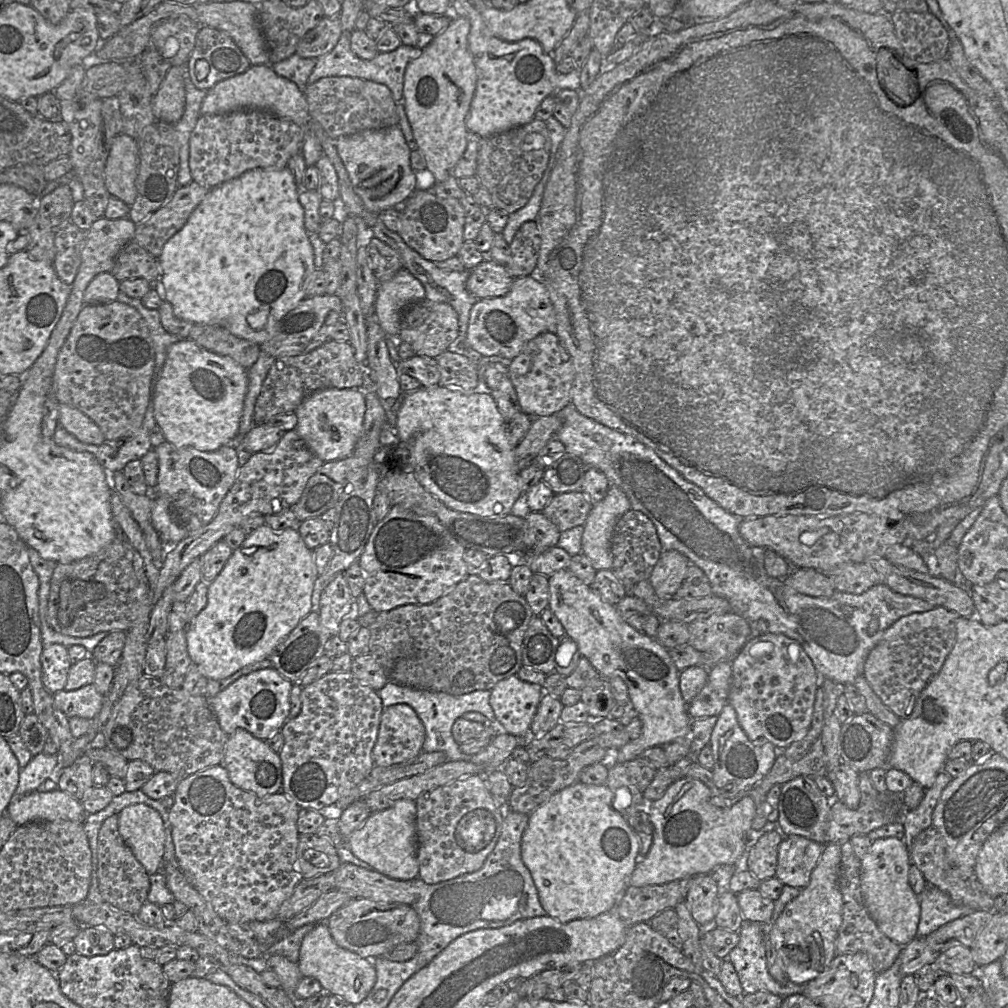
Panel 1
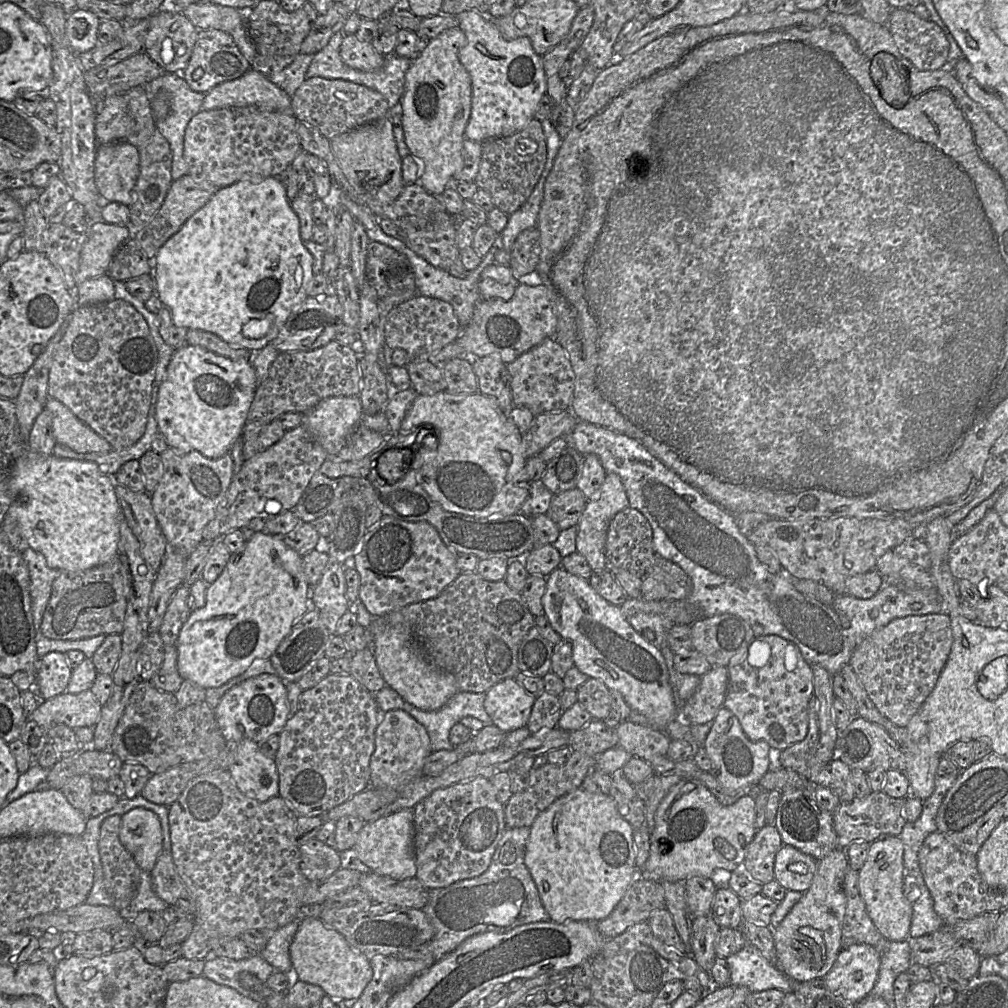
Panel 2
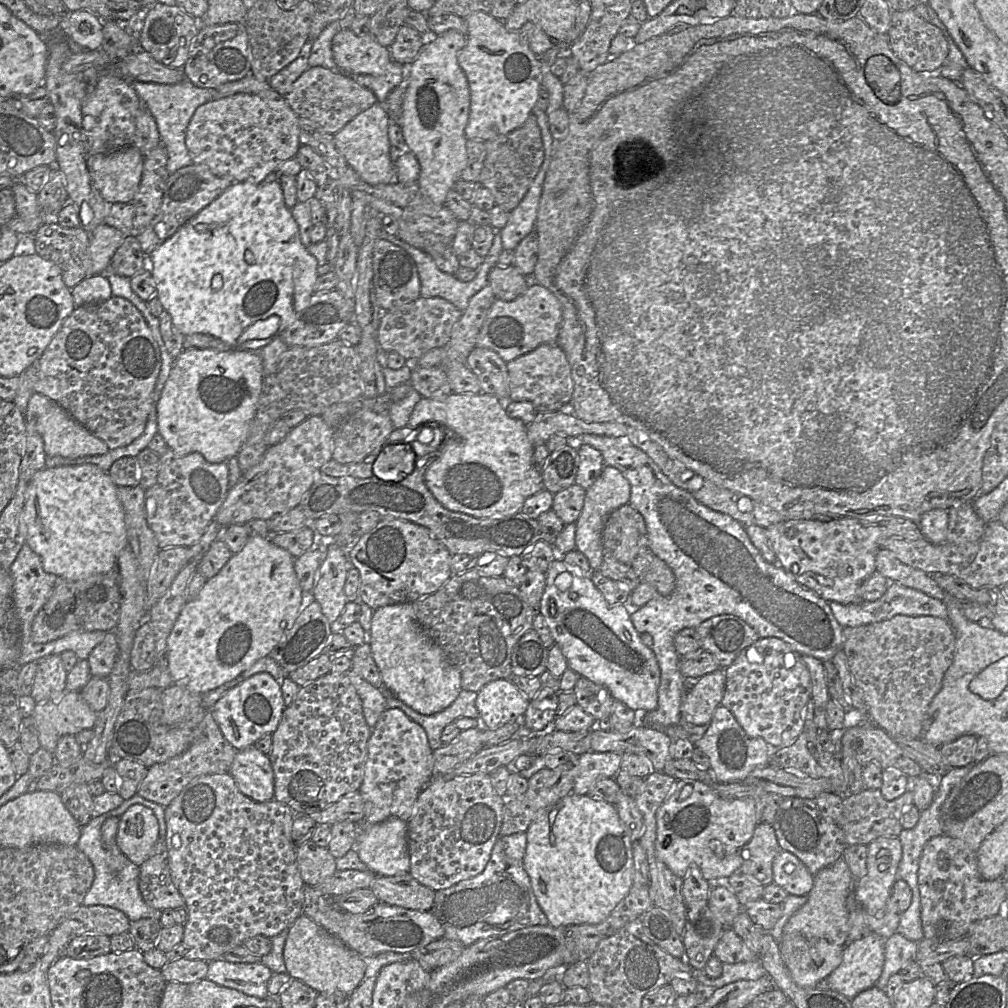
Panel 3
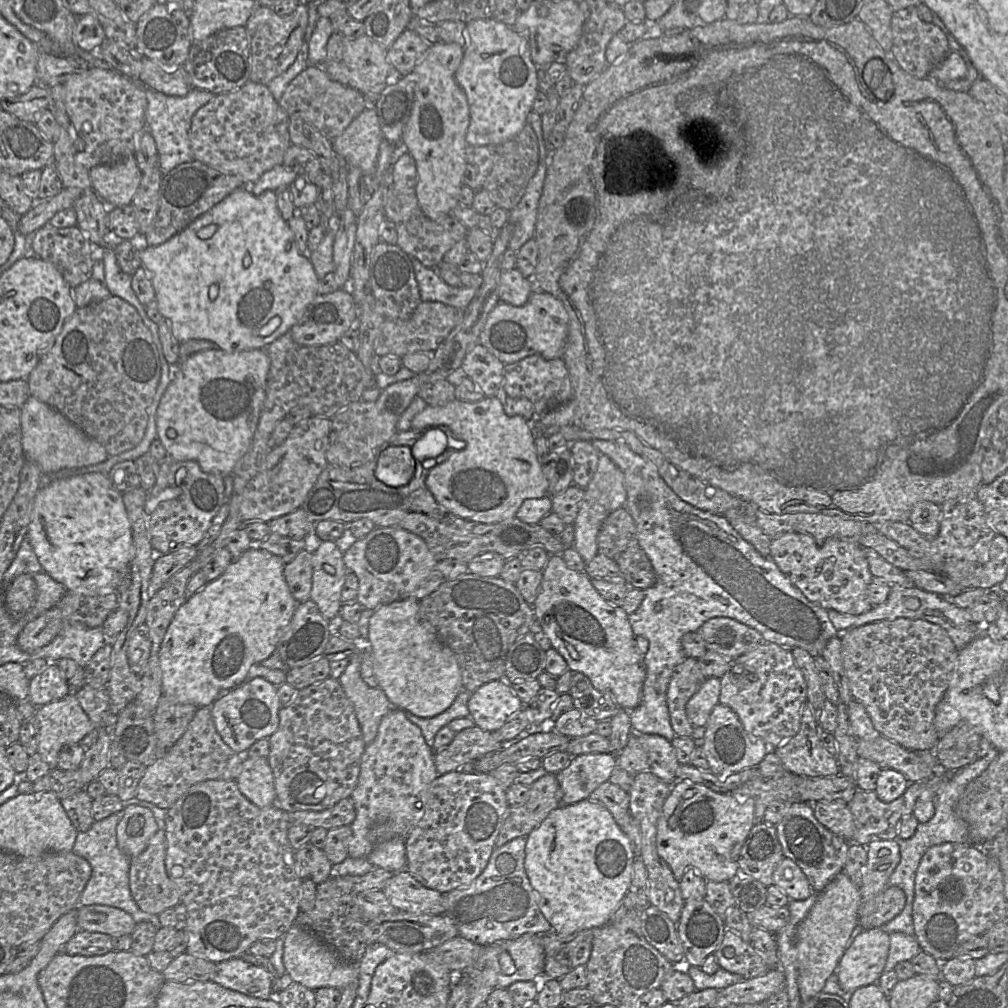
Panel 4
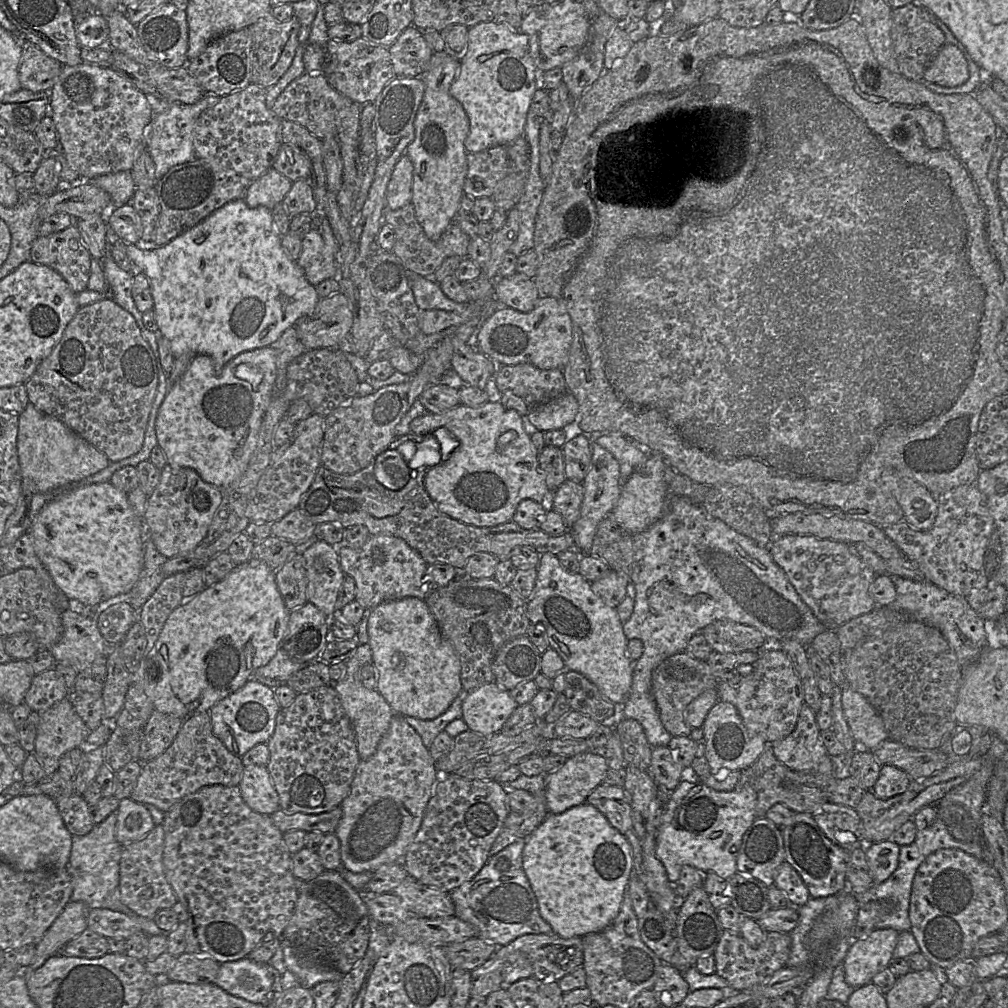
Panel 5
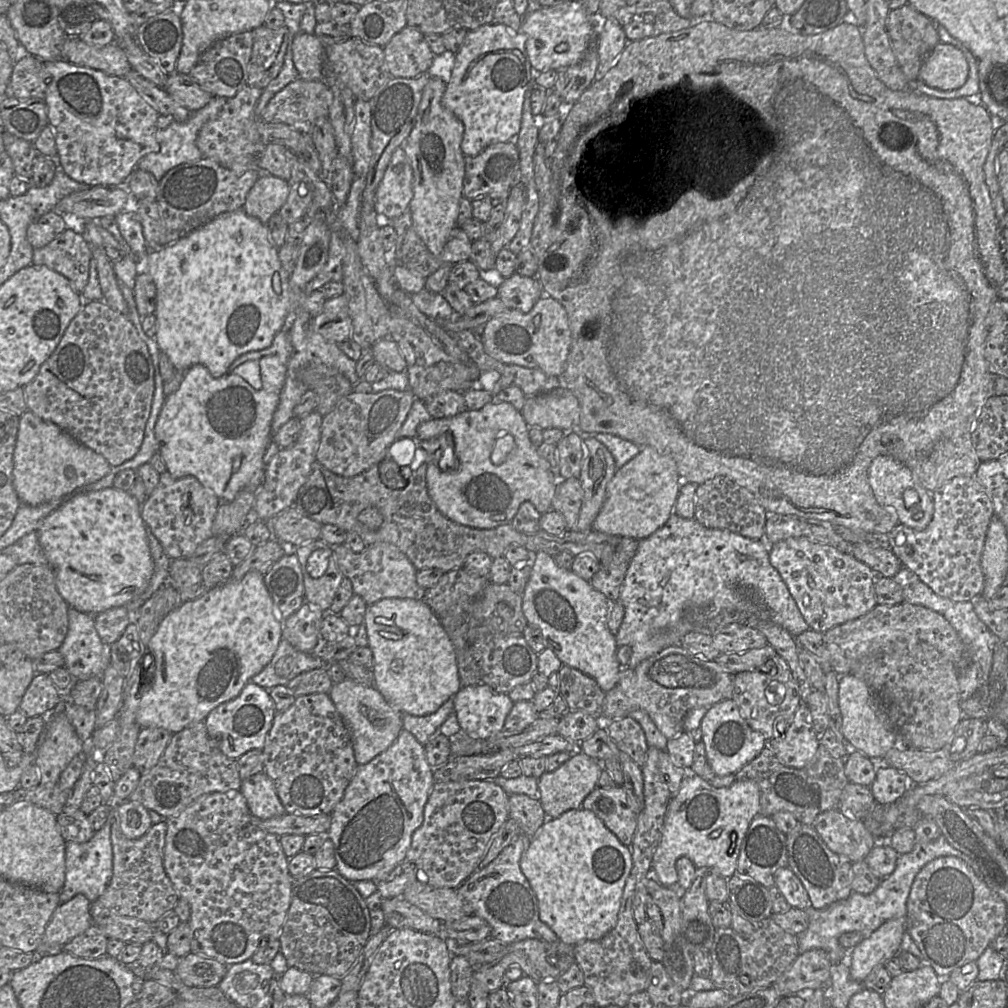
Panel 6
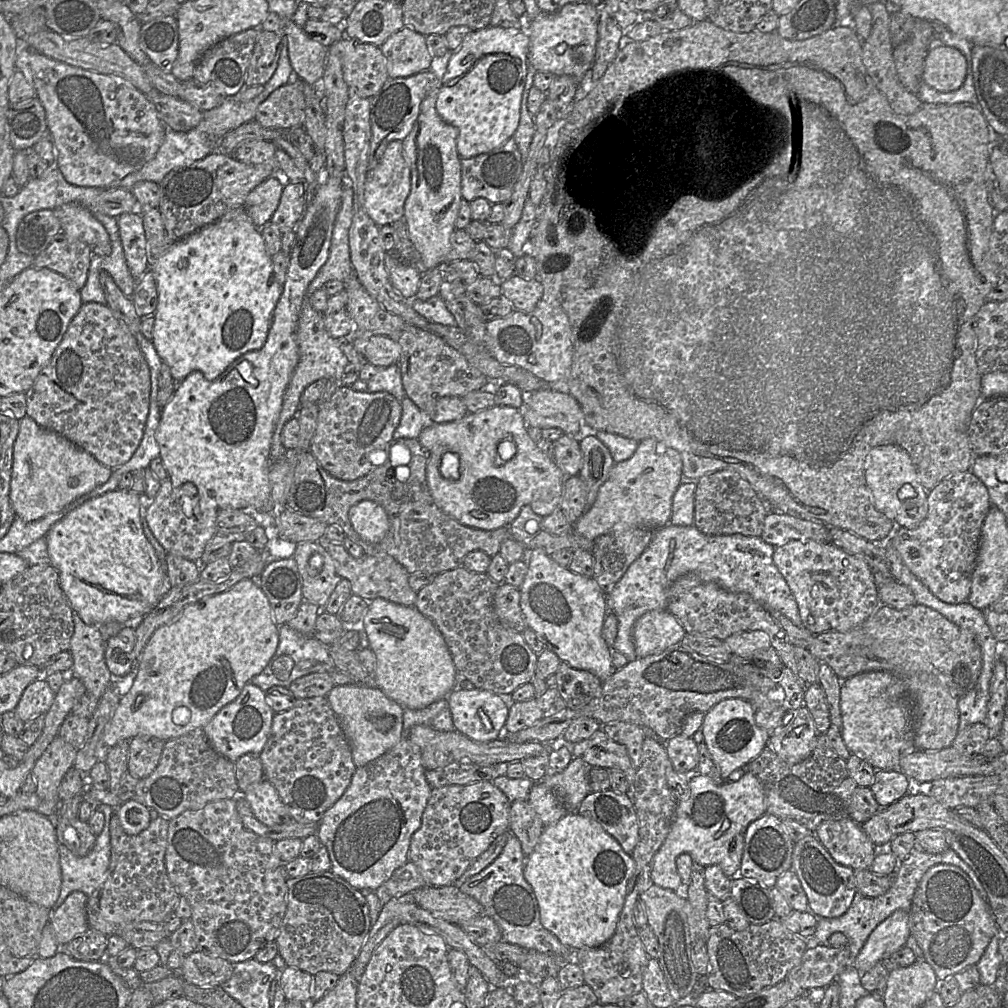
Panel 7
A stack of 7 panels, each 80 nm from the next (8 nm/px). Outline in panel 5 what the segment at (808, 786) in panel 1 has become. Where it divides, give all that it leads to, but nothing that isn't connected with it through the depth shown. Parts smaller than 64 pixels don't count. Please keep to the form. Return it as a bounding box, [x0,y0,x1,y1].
[779,812,849,897]

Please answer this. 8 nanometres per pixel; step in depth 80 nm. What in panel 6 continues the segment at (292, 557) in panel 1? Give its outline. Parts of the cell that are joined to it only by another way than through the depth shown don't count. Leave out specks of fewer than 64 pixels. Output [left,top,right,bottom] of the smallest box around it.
[136,570,282,734]

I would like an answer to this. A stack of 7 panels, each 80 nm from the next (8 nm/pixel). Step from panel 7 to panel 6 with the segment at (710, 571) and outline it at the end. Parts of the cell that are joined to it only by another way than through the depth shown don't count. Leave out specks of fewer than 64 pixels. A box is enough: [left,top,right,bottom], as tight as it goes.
[616,512,810,668]

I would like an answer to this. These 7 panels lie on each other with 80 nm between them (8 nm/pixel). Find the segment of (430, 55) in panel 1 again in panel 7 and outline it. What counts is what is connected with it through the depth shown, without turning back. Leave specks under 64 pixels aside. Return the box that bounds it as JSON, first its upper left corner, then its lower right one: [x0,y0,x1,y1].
[403,89,462,267]

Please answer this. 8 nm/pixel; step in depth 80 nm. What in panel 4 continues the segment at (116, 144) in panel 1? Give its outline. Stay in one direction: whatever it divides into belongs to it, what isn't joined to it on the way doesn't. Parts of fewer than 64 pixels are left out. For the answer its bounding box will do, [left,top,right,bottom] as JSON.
[89,155,143,207]

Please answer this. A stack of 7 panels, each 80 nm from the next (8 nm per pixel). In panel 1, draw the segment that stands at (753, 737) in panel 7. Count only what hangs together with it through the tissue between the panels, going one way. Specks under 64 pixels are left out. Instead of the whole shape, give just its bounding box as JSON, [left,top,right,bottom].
[709,703,778,798]

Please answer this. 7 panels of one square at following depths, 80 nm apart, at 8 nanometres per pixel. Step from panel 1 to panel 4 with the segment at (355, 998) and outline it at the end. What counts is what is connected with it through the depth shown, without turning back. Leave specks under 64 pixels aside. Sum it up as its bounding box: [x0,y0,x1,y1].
[283,923,358,991]

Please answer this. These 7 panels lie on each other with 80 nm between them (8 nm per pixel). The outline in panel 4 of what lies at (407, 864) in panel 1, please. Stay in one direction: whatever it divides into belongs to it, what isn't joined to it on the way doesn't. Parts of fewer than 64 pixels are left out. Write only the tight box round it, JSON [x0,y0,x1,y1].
[366,838,406,873]

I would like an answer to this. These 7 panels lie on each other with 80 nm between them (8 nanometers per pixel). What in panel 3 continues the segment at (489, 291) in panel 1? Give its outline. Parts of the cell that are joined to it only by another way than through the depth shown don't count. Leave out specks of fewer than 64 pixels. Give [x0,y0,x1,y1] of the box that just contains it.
[488,265,528,301]

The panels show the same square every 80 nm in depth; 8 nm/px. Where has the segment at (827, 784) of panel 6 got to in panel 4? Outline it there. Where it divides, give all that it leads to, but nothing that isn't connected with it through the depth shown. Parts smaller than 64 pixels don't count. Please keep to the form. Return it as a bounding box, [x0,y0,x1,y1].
[732,752,800,824]

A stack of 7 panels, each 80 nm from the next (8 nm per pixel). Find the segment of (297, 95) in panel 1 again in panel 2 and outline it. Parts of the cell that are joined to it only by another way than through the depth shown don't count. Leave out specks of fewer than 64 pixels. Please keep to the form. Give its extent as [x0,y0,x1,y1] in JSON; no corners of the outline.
[202,69,291,111]

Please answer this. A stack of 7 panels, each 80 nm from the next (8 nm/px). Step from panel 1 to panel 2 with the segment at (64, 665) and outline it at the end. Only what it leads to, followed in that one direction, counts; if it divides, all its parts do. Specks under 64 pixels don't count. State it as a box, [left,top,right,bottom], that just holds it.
[34,651,72,700]

